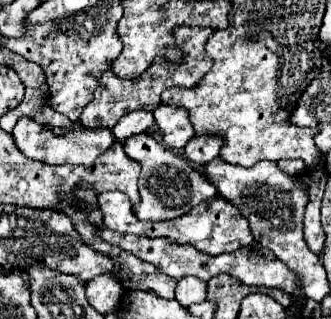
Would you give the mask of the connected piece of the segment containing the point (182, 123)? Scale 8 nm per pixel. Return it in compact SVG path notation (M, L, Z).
M159 106L157 112L157 130L163 136L163 144L173 150L185 148L187 140L195 136L189 114L183 106Z

